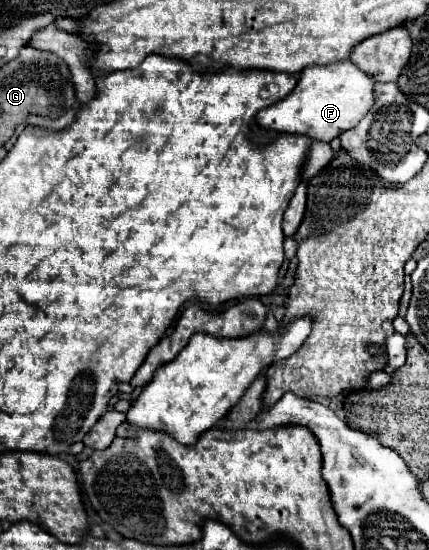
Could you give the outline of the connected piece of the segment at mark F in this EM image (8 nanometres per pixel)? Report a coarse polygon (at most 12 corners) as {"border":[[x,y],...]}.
{"border":[[350,60],[302,70],[258,126],[332,142],[374,104]]}

